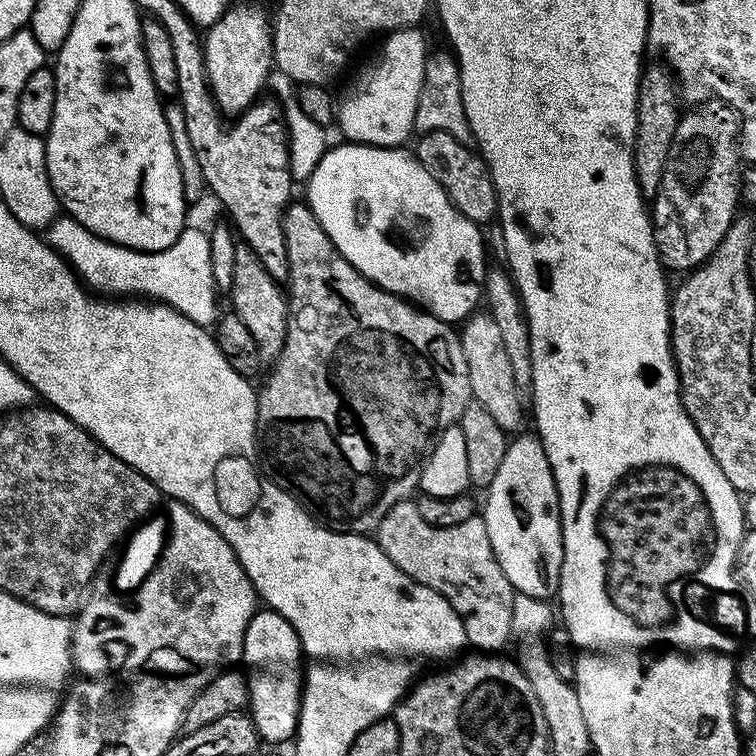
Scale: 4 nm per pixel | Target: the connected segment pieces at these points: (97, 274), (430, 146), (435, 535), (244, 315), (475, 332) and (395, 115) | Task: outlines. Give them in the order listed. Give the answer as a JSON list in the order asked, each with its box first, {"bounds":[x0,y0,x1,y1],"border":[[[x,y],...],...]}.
[{"bounds":[46,214,218,325],"border":[[[60,214],[46,228],[46,239],[89,289],[100,294],[135,294],[179,310],[190,322],[211,325],[217,319],[218,293],[210,274],[208,232],[185,227],[180,237],[161,252],[139,252],[95,236],[67,214]]]},{"bounds":[414,132,498,225],"border":[[[425,132],[419,139],[414,155],[444,187],[452,205],[475,224],[487,225],[487,220],[497,215],[498,205],[492,175],[488,173],[483,156],[479,151],[458,142],[458,138],[452,137],[448,132]]]},{"bounds":[374,498,516,654],"border":[[[409,498],[398,502],[382,518],[374,530],[374,539],[386,558],[414,582],[438,590],[462,618],[468,644],[484,654],[496,654],[513,635],[512,610],[516,592],[510,578],[494,558],[490,534],[486,534],[483,515],[477,514],[458,522],[458,526],[430,526],[418,514],[416,500]]]},{"bounds":[230,246,288,362],"border":[[[247,246],[237,247],[234,254],[234,282],[230,293],[231,311],[242,318],[246,330],[250,330],[254,343],[260,351],[260,359],[264,362],[275,361],[282,350],[288,333],[288,302],[283,287],[270,274],[266,274],[266,266],[258,262],[258,258]]]},{"bounds":[460,312,522,434],"border":[[[476,312],[467,318],[461,327],[460,344],[463,346],[463,358],[466,360],[467,373],[470,374],[470,386],[475,403],[480,404],[493,415],[494,422],[504,432],[512,434],[522,422],[522,407],[514,374],[511,373],[510,358],[506,355],[502,334],[498,324],[487,312]]]},{"bounds":[338,27,430,149],"border":[[[419,27],[401,28],[398,32],[385,35],[380,53],[361,70],[356,81],[348,88],[348,93],[338,100],[338,124],[349,141],[358,144],[372,144],[375,148],[395,149],[415,129],[415,112],[424,90],[424,71],[430,55],[430,48],[424,45],[424,36]]]}]

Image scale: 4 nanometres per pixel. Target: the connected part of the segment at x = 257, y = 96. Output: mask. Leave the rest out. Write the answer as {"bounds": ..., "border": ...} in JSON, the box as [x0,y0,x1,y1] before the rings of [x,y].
{"bounds":[202,3,274,118],"border":[[[233,3],[220,15],[218,22],[207,25],[202,36],[204,79],[207,80],[208,88],[216,100],[216,107],[228,118],[239,116],[241,112],[245,112],[247,108],[251,108],[253,104],[261,99],[268,82],[268,76],[272,73],[274,67],[272,22],[269,9],[267,12],[260,4],[235,4]]]}

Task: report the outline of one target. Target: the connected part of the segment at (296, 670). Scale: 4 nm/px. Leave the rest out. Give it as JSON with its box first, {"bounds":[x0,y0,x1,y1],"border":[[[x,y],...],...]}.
{"bounds":[243,609,306,744],"border":[[[259,609],[247,626],[243,652],[243,663],[249,665],[249,668],[246,668],[248,710],[256,732],[266,744],[291,741],[300,720],[300,698],[306,671],[306,657],[300,649],[300,639],[294,626],[290,626],[290,622],[282,618],[282,614],[272,609]]]}

